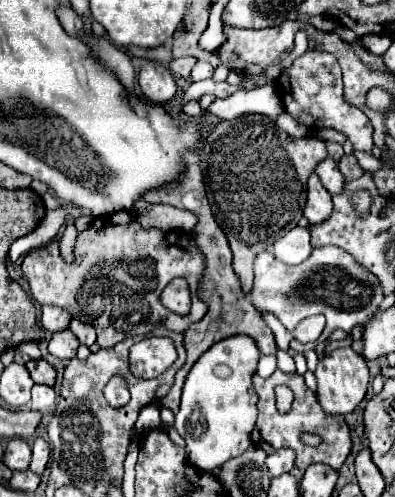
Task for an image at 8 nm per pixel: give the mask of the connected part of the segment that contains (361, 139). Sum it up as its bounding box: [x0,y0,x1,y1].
[276,50,372,152]

